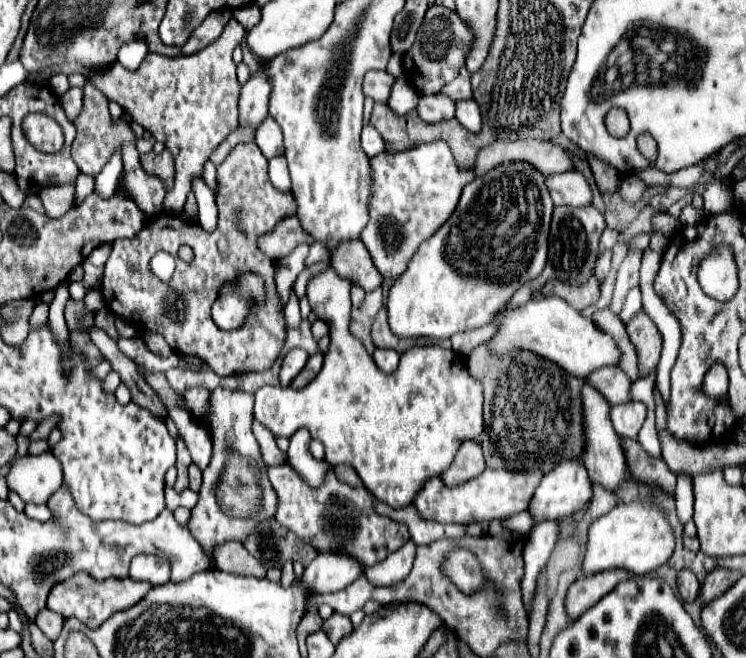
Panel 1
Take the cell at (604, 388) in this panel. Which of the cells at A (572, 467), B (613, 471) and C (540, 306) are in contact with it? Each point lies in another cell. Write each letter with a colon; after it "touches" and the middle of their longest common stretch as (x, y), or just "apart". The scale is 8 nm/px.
A: apart
B: touches (599, 393)
C: touches (600, 368)

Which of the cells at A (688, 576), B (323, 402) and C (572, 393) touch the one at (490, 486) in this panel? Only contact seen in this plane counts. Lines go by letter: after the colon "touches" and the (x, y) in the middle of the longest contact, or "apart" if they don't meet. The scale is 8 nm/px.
A: apart
B: touches (422, 485)
C: touches (515, 471)

